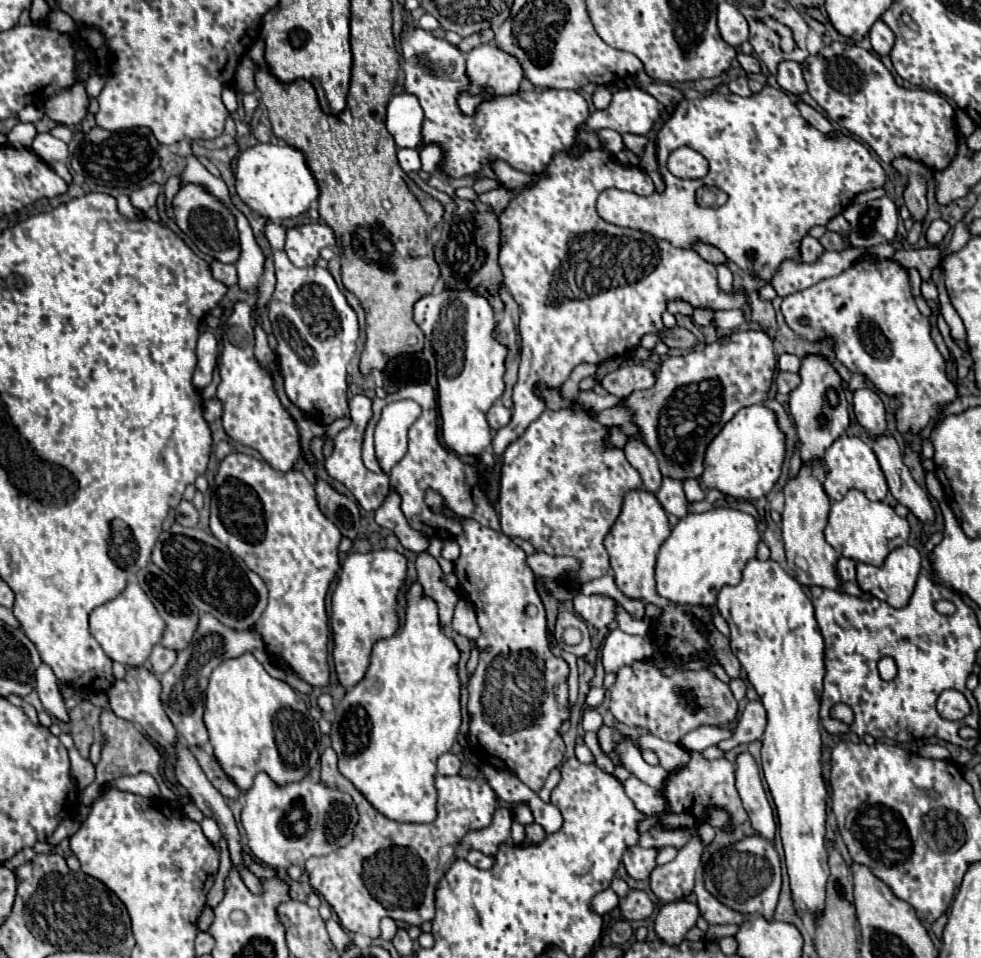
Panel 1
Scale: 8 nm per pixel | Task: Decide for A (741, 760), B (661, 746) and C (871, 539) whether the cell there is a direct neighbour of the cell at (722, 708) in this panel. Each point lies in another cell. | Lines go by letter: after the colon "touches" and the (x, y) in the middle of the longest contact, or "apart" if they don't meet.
A: apart
B: touches (663, 739)
C: apart

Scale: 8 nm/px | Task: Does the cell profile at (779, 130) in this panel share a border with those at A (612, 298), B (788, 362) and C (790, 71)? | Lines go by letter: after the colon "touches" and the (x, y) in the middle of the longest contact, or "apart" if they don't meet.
A: touches (629, 227)
B: apart
C: touches (788, 93)

